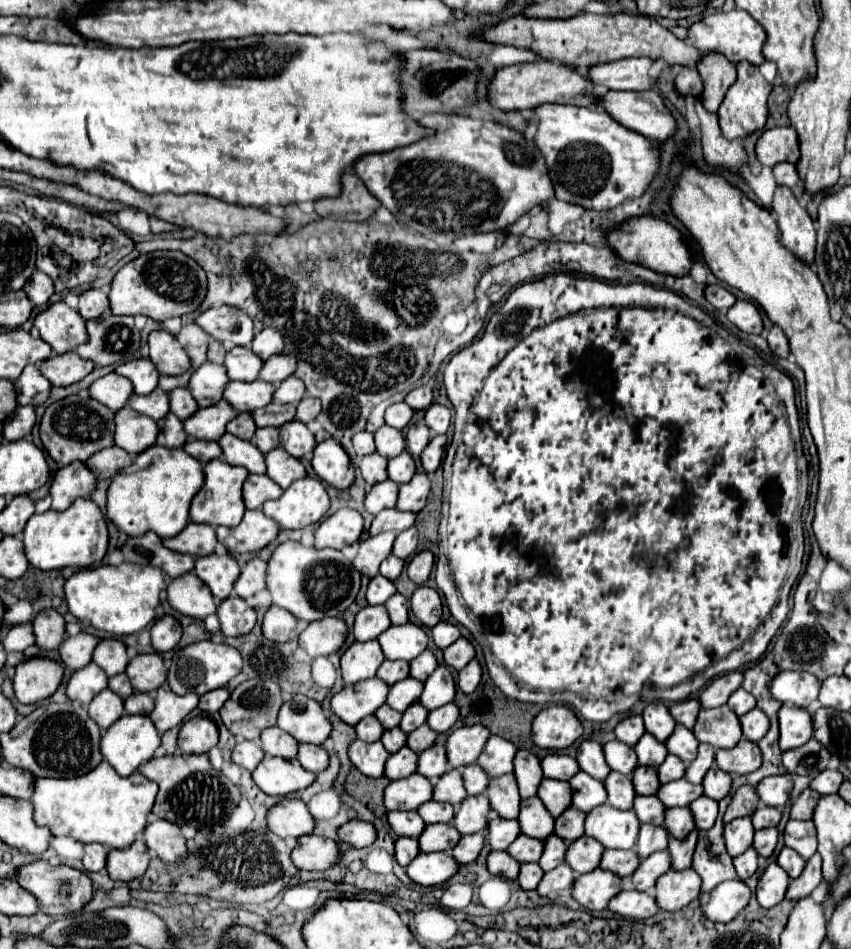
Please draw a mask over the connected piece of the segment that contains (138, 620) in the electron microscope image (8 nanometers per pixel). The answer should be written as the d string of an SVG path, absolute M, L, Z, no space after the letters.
M129 564L99 566L75 572L65 582L65 600L69 612L81 622L89 622L95 630L103 630L115 636L135 634L155 620L155 608L161 604L161 590L165 586L165 574L153 566Z

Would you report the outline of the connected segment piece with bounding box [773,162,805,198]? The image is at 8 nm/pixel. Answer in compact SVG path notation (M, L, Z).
M781 162L781 164L777 164L777 166L773 168L773 174L775 174L777 184L789 186L797 198L801 198L801 196L805 194L805 186L803 186L803 180L801 180L799 174L797 174L797 166L795 166L795 164L791 164L791 162Z

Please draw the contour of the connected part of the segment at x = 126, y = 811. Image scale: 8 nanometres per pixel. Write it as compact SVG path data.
M101 762L95 770L91 770L85 776L77 778L37 778L35 780L35 794L33 794L33 806L35 806L35 822L39 826L49 826L55 836L71 836L83 844L87 842L99 842L107 846L109 850L123 850L129 848L139 834L143 834L147 826L147 816L155 804L159 786L155 782L149 782L145 776L131 774L127 778L119 776L115 768L109 762Z

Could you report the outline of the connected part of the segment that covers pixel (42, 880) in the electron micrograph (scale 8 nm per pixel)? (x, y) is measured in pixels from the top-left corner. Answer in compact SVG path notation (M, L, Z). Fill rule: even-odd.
M43 860L19 868L19 884L41 902L41 912L49 916L61 916L83 910L93 898L93 882L87 872L75 870L71 866L51 866Z

